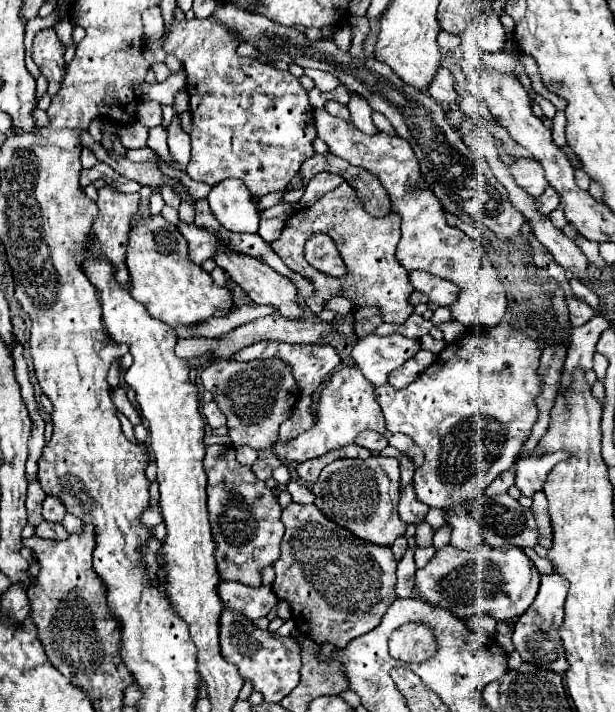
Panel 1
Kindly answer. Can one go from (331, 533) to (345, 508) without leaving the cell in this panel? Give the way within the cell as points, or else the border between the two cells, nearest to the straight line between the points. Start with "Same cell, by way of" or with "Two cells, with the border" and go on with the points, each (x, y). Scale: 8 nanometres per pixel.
Two cells, with the border (315, 504), (328, 519), (349, 529), (352, 533), (356, 534), (356, 537), (364, 538), (366, 541), (376, 543), (376, 545), (392, 546)

